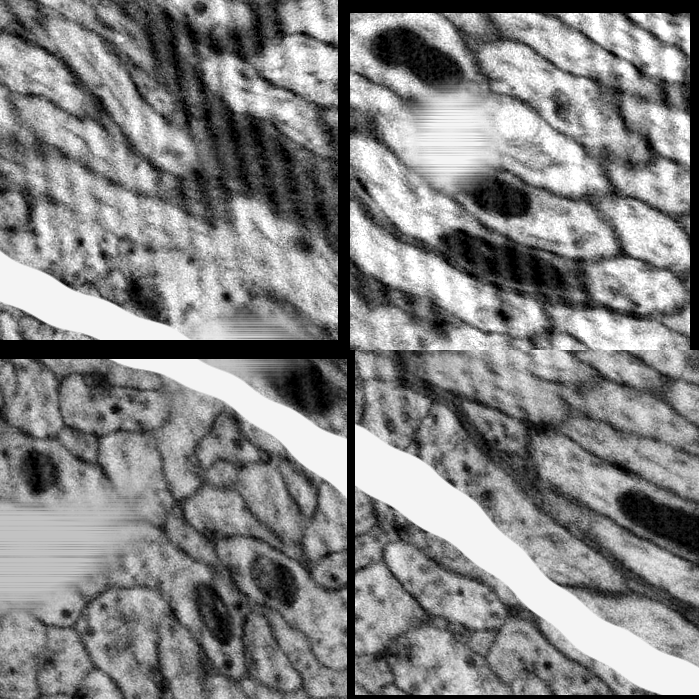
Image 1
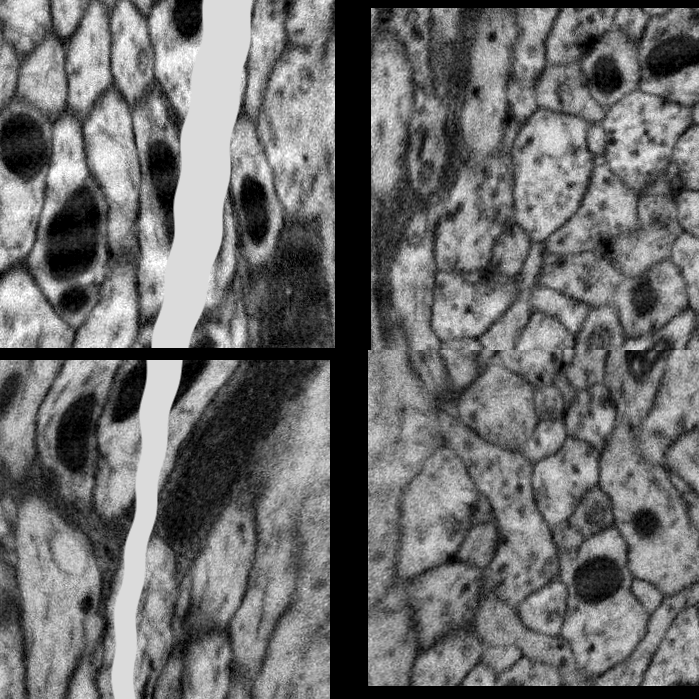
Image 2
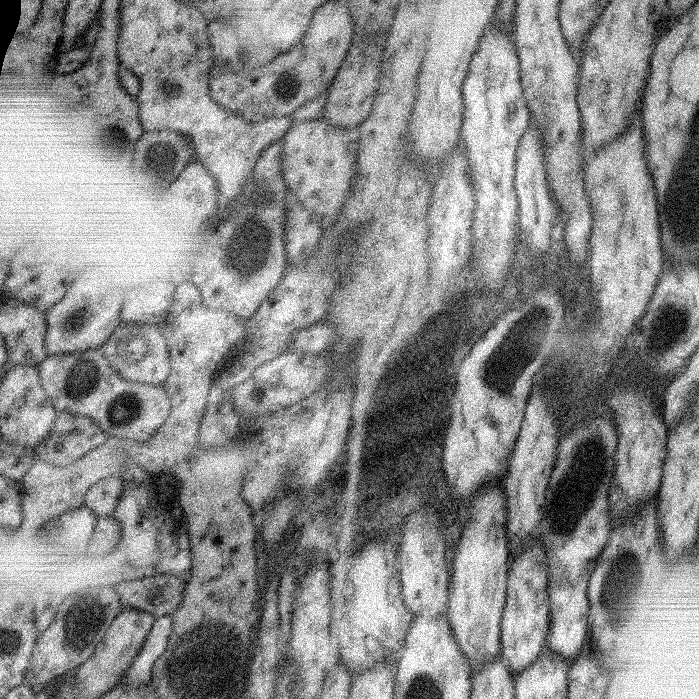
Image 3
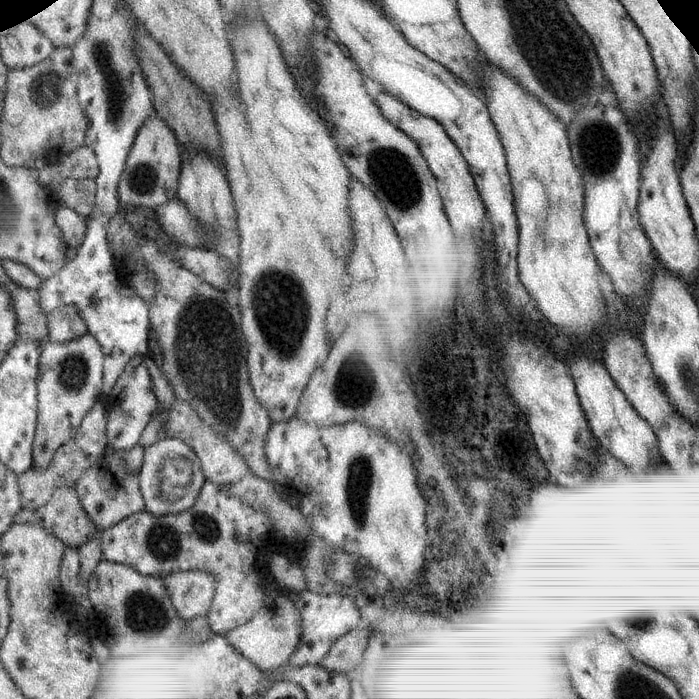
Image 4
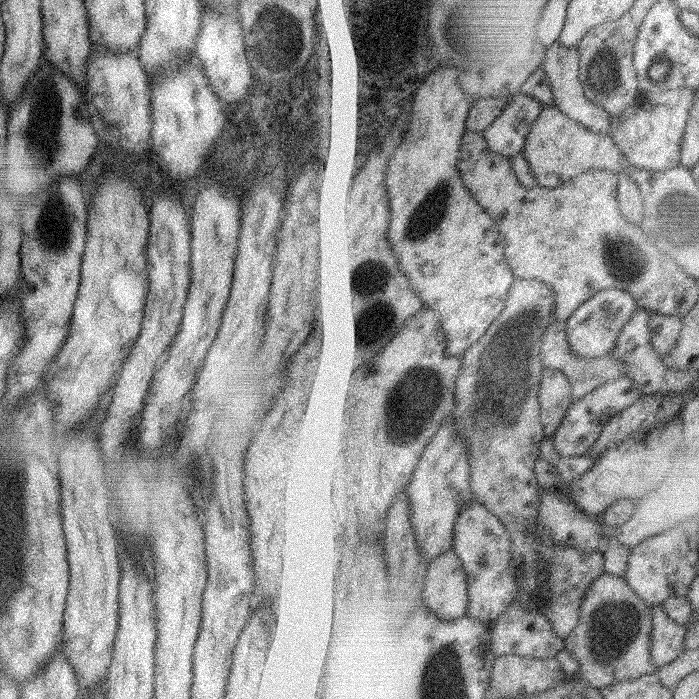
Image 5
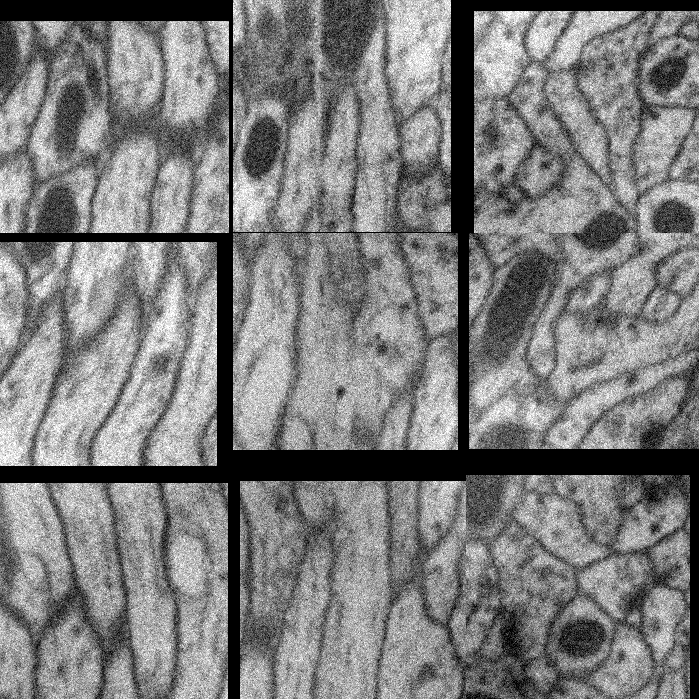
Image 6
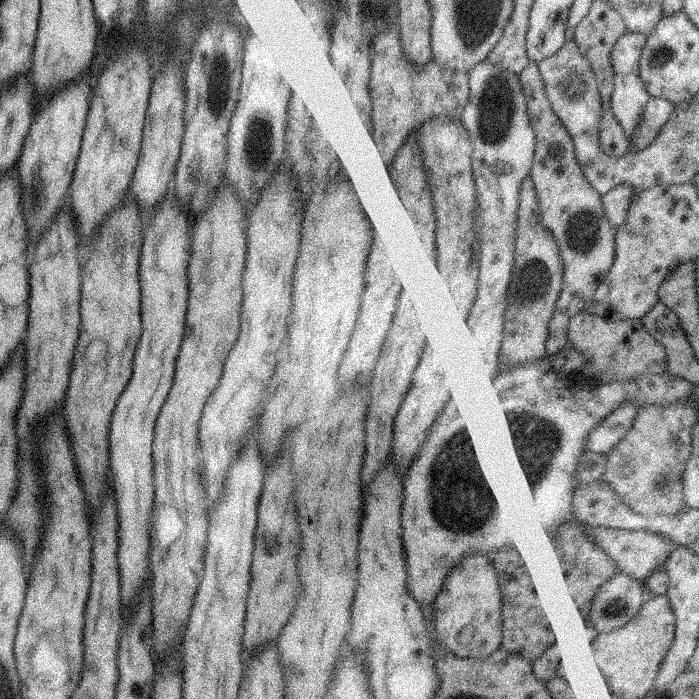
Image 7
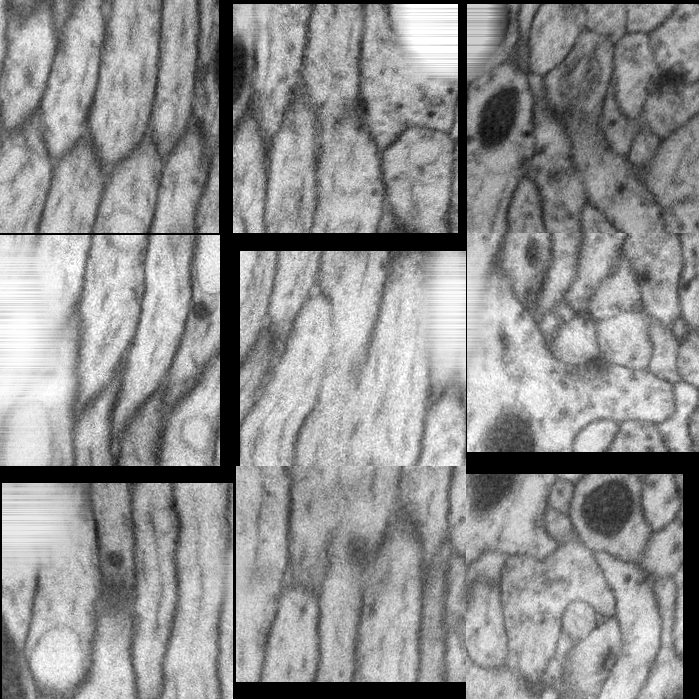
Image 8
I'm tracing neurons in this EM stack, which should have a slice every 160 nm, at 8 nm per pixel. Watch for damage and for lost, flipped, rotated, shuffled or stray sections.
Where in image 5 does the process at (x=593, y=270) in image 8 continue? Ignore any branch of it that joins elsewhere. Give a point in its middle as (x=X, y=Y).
(x=651, y=140)

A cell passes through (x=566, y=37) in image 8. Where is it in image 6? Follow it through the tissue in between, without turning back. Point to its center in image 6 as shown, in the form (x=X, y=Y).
(x=546, y=30)

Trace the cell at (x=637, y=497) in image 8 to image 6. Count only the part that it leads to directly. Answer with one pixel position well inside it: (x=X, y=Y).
(x=594, y=484)

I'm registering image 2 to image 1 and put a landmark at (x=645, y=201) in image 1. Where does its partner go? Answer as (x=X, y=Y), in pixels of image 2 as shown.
(x=61, y=124)

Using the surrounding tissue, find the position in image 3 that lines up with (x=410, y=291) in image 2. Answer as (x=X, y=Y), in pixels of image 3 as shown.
(x=316, y=418)

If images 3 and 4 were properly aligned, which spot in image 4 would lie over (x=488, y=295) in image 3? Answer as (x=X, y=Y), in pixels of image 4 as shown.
(x=429, y=225)

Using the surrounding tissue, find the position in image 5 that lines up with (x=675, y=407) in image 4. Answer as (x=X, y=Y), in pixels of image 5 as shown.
(x=67, y=137)

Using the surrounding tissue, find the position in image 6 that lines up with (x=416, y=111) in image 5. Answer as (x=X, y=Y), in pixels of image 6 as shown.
(x=375, y=106)

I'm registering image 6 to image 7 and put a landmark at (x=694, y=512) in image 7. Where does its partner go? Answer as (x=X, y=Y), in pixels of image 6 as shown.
(x=653, y=547)

